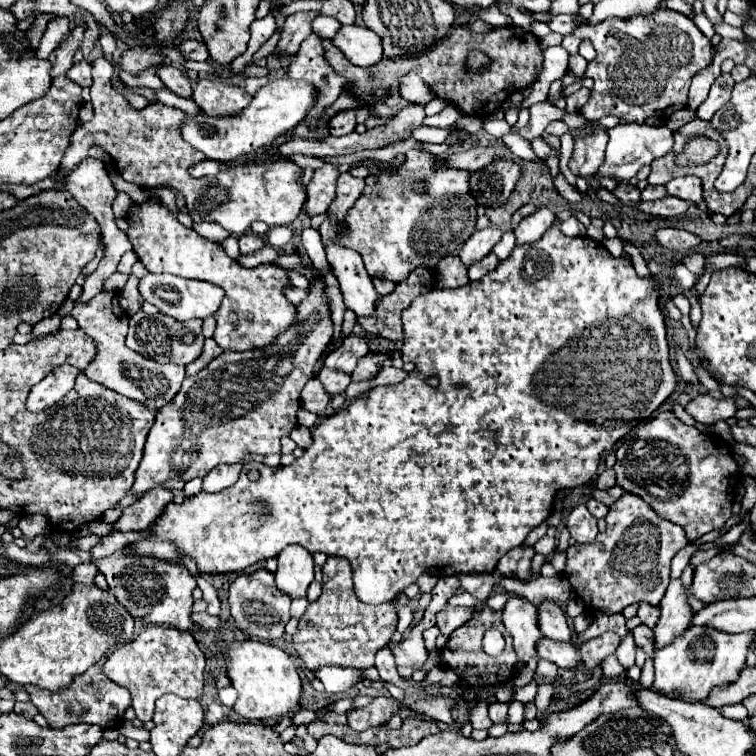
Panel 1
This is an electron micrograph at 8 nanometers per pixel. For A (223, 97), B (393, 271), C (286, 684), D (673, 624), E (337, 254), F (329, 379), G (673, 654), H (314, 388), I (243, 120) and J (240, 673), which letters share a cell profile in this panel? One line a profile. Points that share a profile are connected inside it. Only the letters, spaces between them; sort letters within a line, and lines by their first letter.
A
B
C J
D
E
F
G
H
I

